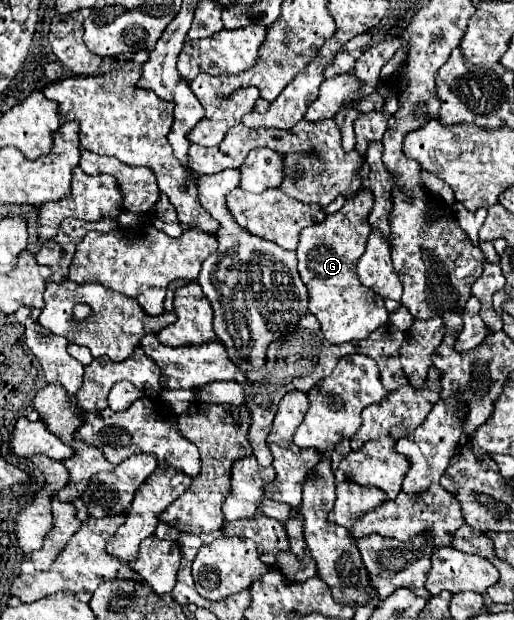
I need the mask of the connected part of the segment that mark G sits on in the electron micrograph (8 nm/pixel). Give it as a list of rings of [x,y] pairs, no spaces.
[[[360,188],[356,192],[356,196],[348,198],[346,204],[338,212],[326,216],[326,220],[322,224],[314,224],[310,228],[304,228],[300,234],[300,244],[298,244],[296,254],[298,254],[300,278],[310,292],[310,308],[308,310],[318,318],[326,340],[332,344],[344,344],[350,340],[368,338],[378,326],[388,322],[388,310],[384,306],[384,300],[378,294],[370,292],[366,286],[362,286],[356,276],[356,262],[364,254],[366,240],[372,230],[370,224],[366,224],[372,206],[374,206],[374,194],[368,188]]]

